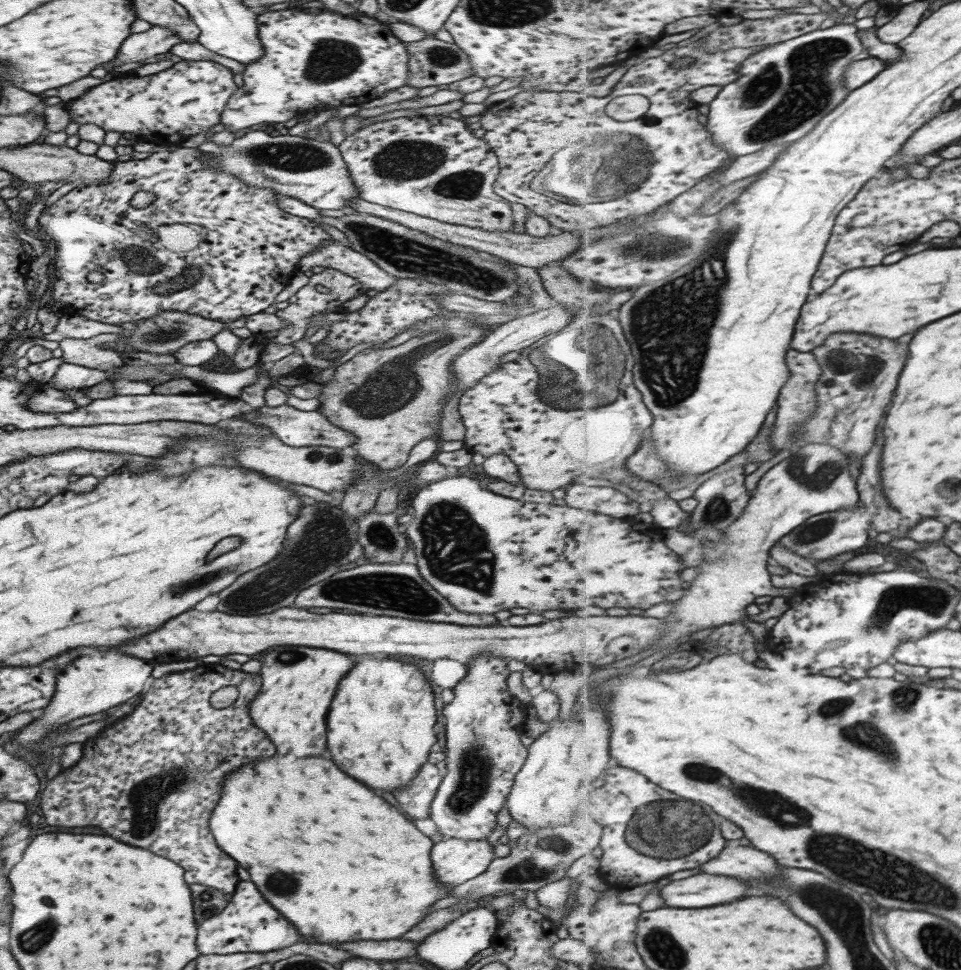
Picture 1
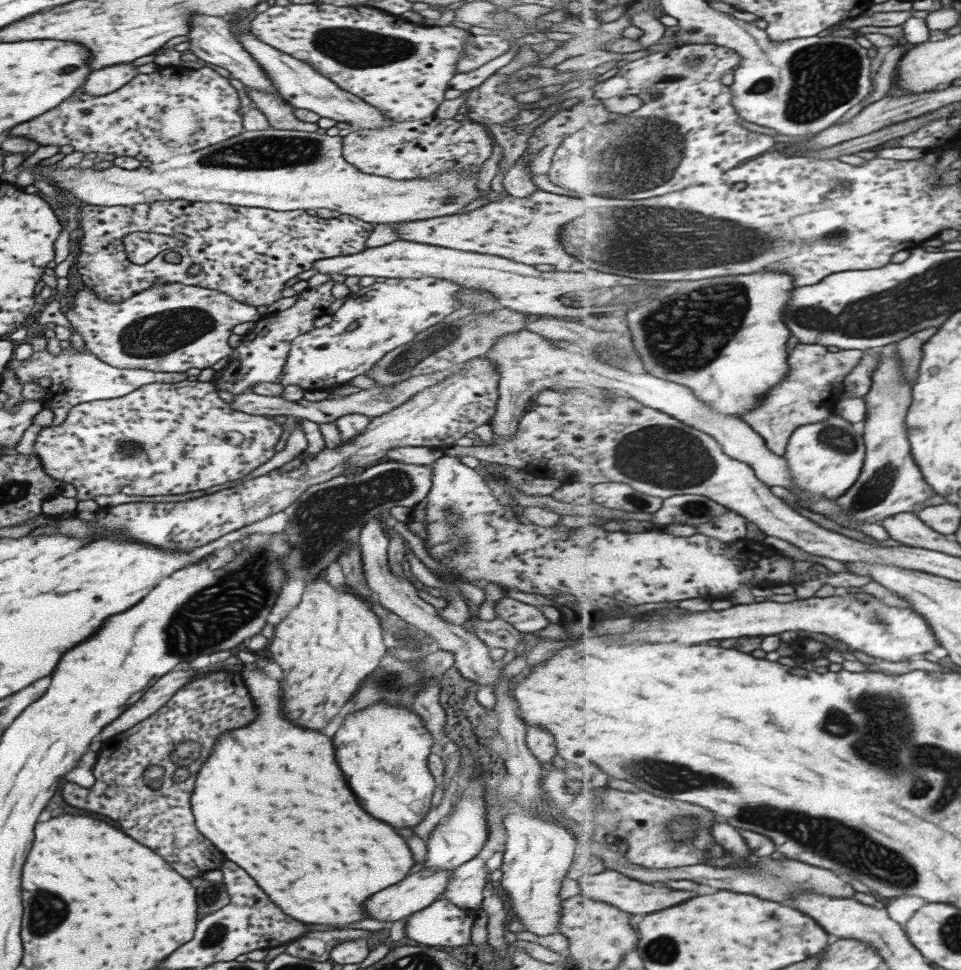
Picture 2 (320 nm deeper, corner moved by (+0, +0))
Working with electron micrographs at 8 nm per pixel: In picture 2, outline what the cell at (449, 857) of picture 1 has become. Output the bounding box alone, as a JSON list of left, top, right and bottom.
[365,869,453,922]

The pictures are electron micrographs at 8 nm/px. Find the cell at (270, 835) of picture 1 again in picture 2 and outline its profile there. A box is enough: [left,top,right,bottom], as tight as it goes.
[189,670,415,926]

